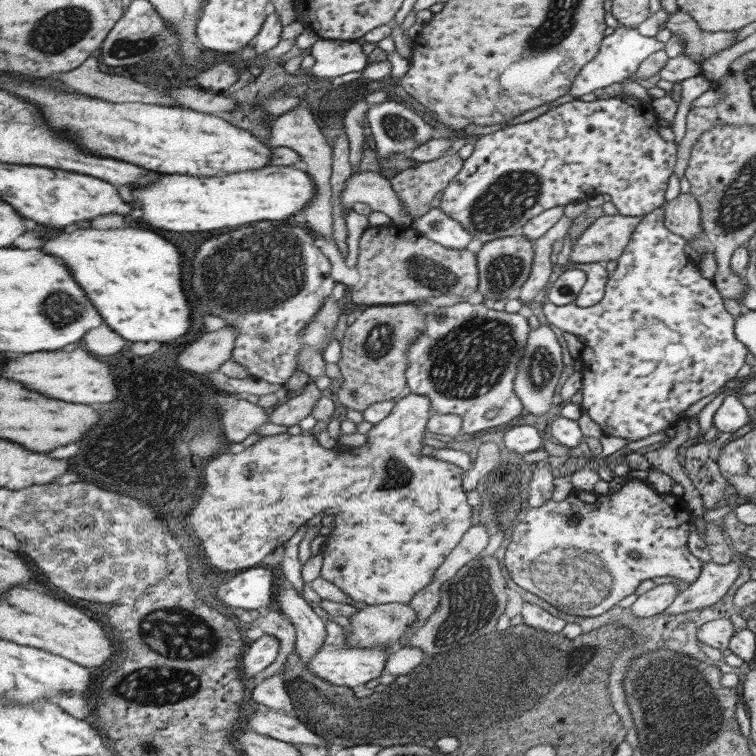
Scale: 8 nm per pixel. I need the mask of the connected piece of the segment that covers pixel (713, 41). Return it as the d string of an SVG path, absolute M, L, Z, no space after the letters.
M675 9L668 14L662 24L682 40L682 54L690 56L691 60L702 63L709 56L725 50L736 42L738 31L707 32L698 27L698 24L683 9Z

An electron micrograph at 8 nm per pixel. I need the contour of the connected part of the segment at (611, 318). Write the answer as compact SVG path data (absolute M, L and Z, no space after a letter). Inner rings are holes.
M657 207L655 210L649 212L645 216L641 217L641 220L635 225L633 232L631 233L629 242L623 249L623 252L616 258L617 265L614 271L609 272L602 300L593 304L593 306L587 309L580 309L574 306L573 303L564 304L564 306L555 306L551 304L547 299L549 288L553 285L553 282L557 280L557 276L564 272L564 267L569 260L570 253L570 236L568 232L565 233L561 242L562 248L556 255L556 266L553 268L552 273L549 274L549 280L547 281L546 295L542 302L542 313L545 316L546 321L549 324L557 327L561 331L571 333L576 338L581 340L584 347L581 350L581 354L578 360L581 362L581 374L582 374L582 385L581 389L581 407L582 414L586 414L597 426L601 429L601 433L606 436L612 436L617 438L624 438L628 442L635 442L635 440L643 440L651 434L657 432L666 431L667 429L674 427L678 421L683 418L685 410L695 404L697 400L709 396L716 392L717 388L724 386L725 382L730 378L734 378L735 372L737 372L743 365L745 356L747 356L747 348L743 344L739 343L733 334L734 317L730 316L723 308L722 297L719 296L717 290L709 279L703 278L698 271L698 263L691 260L685 253L683 253L683 245L686 241L669 232L663 224L664 210L662 207Z

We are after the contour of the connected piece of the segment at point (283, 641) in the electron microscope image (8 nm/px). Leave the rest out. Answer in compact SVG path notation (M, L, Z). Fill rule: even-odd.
M266 610L253 622L249 622L249 624L245 624L242 627L246 629L251 626L259 628L263 632L262 634L273 635L278 640L279 648L277 656L269 666L266 666L263 670L257 671L252 677L245 679L246 694L248 697L252 692L252 688L259 681L262 681L265 677L268 677L282 666L287 660L287 656L294 650L296 641L294 626L288 621L286 616L276 611Z

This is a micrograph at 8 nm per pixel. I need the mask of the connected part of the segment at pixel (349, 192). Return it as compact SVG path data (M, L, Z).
M371 171L353 172L344 182L340 194L340 203L351 207L355 202L363 202L372 211L383 212L393 224L409 226L413 221L411 215L404 211L404 206L396 197L389 180Z

